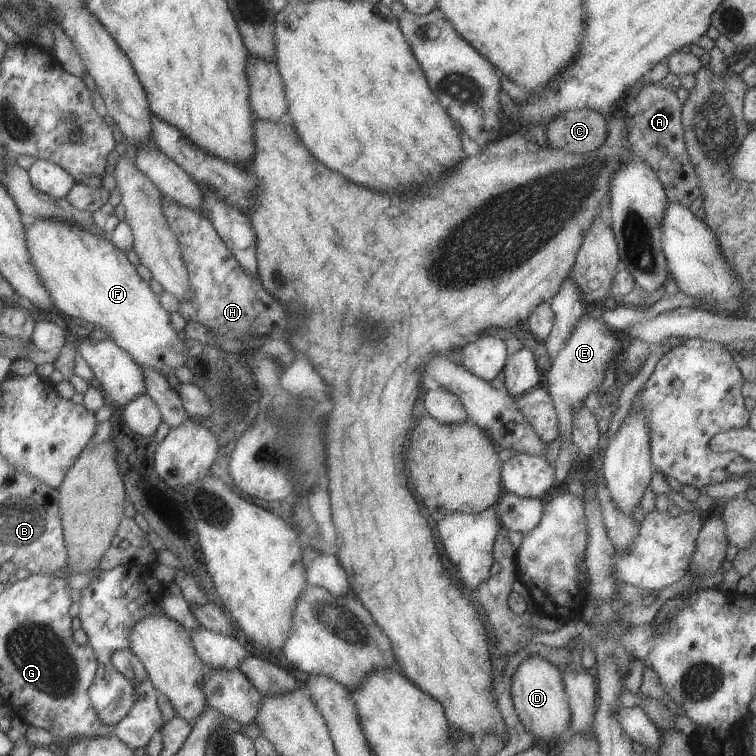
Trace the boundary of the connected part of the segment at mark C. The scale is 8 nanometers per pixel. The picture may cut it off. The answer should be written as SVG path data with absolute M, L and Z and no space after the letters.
M592 109L561 112L545 125L548 144L553 149L581 155L605 143L607 128L605 115Z

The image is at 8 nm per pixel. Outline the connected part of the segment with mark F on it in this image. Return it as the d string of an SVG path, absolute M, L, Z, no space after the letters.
M37 217L24 221L24 242L31 267L59 314L65 314L71 320L79 318L93 324L103 337L127 352L139 367L153 368L166 376L167 373L173 374L177 367L186 362L188 355L184 342L173 330L158 296L137 275L136 268L127 261L126 253L118 250L108 239L84 230L80 225Z

